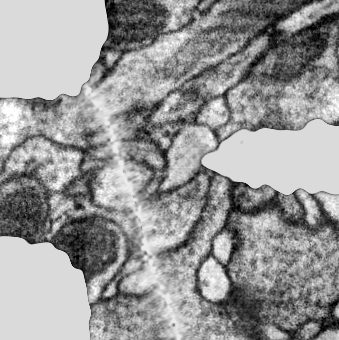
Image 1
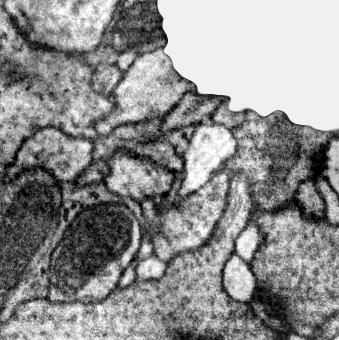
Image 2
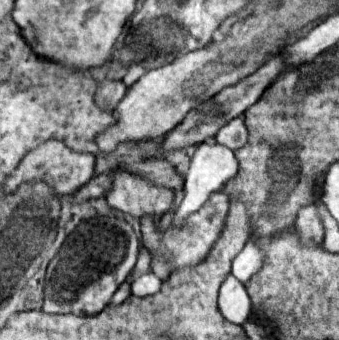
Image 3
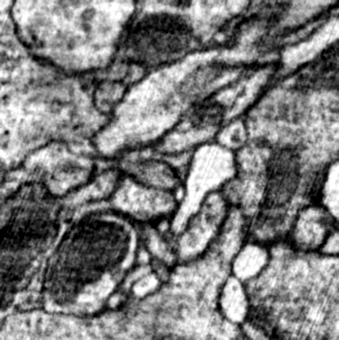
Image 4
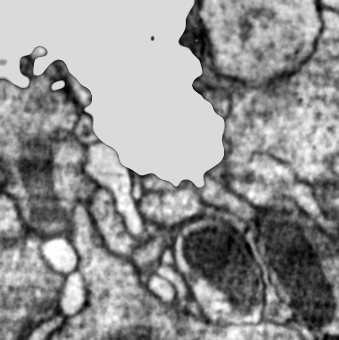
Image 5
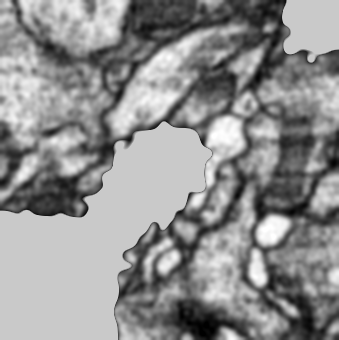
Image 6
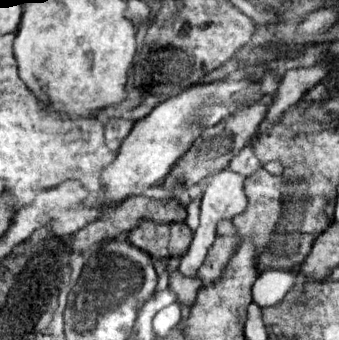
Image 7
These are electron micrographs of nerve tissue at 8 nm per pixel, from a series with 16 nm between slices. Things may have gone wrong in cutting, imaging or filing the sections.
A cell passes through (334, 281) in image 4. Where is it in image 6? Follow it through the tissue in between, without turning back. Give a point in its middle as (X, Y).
(327, 268)

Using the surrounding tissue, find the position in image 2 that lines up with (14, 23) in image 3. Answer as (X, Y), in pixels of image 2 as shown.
(6, 13)

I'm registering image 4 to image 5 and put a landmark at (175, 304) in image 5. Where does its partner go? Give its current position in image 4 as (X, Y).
(131, 301)

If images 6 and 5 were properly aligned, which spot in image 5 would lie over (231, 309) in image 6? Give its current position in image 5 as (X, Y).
(97, 336)

